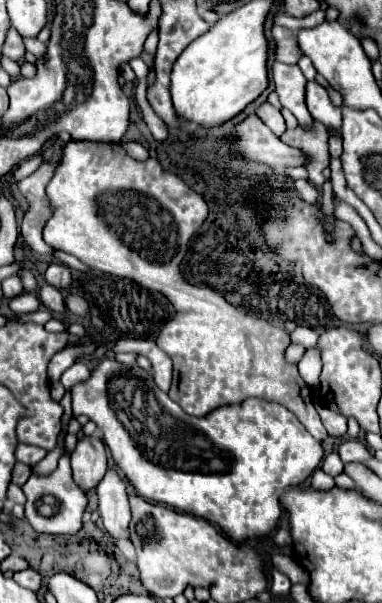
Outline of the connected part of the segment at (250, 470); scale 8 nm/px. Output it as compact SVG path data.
M102 360L100 366L92 372L90 380L84 382L84 384L78 384L72 388L72 418L80 416L80 414L86 414L92 422L96 422L96 426L102 430L104 434L104 444L108 446L114 462L118 464L118 468L126 474L126 478L134 484L136 492L140 492L140 496L144 496L146 500L154 500L154 502L160 502L160 504L166 504L166 506L172 506L176 510L182 510L182 512L188 512L188 514L194 514L198 518L206 518L208 522L216 524L232 542L240 544L240 542L246 542L246 540L254 540L254 538L270 538L270 534L276 532L276 526L280 522L280 516L282 516L282 506L280 506L280 496L286 492L286 488L290 486L300 486L304 484L312 472L320 466L322 462L322 446L318 440L314 440L308 430L300 424L300 420L288 410L284 408L282 404L274 404L274 402L268 402L268 400L260 400L260 398L246 398L244 402L240 402L238 406L222 406L222 408L216 408L212 414L206 414L204 418L196 418L196 416L188 416L184 414L184 410L180 410L180 406L176 402L172 402L168 398L168 394L164 394L156 384L154 384L154 378L144 372L138 364L134 366L124 366L116 360Z

